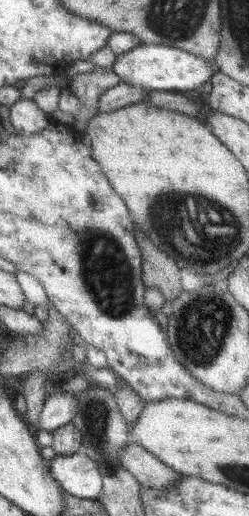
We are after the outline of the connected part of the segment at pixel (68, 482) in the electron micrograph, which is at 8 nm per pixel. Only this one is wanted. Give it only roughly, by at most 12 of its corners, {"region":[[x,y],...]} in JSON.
{"region":[[84,451],[57,454],[48,467],[67,494],[99,499],[103,478]]}

